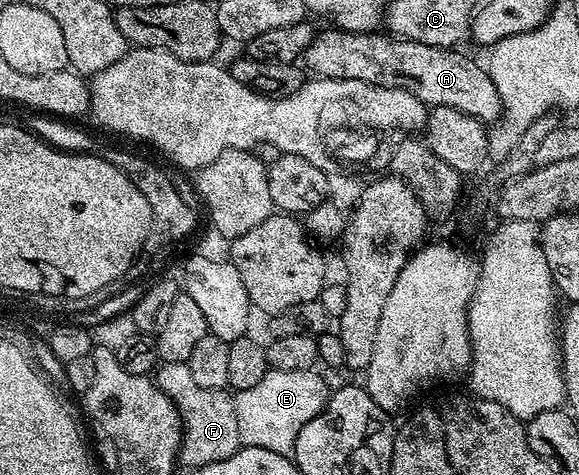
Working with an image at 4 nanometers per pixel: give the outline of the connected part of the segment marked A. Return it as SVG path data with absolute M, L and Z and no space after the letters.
M329 28L322 34L317 33L304 49L303 65L318 78L345 78L346 80L362 80L366 84L385 86L386 88L403 88L418 100L422 100L425 106L445 106L446 108L458 108L458 112L466 112L470 116L479 118L485 124L492 124L501 116L501 104L498 90L494 86L487 69L480 66L472 58L467 58L456 48L443 46L431 46L415 42L409 38L398 38L387 32L373 32L364 34L351 34L337 28Z

